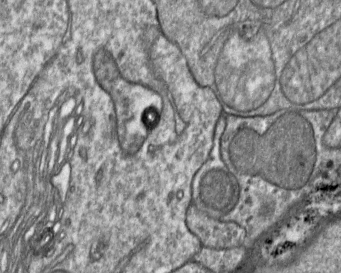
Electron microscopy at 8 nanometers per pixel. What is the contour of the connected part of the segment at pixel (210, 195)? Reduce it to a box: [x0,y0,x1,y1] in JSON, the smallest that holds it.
[192,115,239,220]

